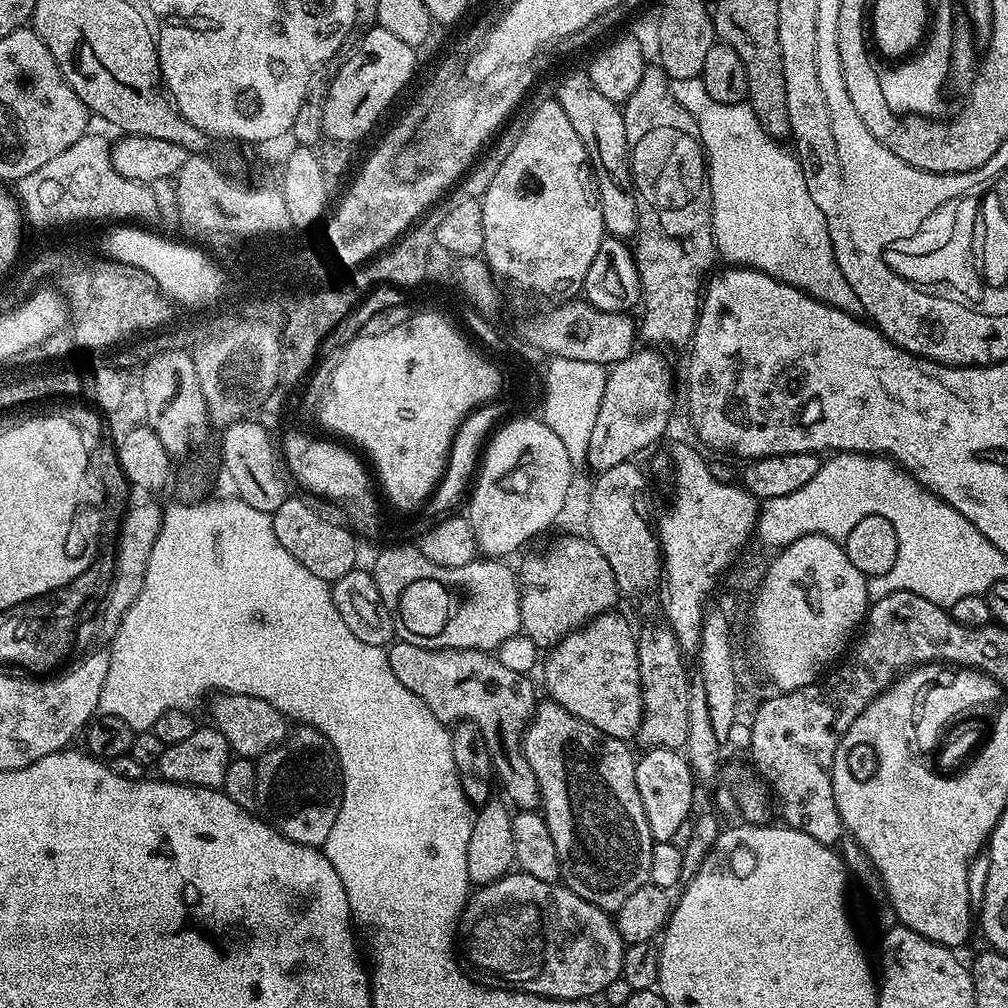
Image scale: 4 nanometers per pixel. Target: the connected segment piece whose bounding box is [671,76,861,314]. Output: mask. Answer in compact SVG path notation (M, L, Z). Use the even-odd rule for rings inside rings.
M700 76L694 78L686 78L685 80L672 80L672 93L674 98L686 109L694 118L694 122L700 131L700 143L704 145L704 155L708 166L708 181L712 187L712 233L716 239L716 250L721 257L724 256L729 260L729 265L743 266L748 270L764 272L773 280L781 280L783 284L789 288L797 288L805 296L813 296L814 299L821 304L828 304L833 310L838 312L846 312L856 314L861 311L857 295L850 290L850 285L846 282L845 275L838 268L838 262L835 261L834 247L830 242L830 234L827 230L826 218L822 214L822 210L818 210L818 206L814 202L814 198L810 198L810 190L806 190L806 178L800 169L800 162L796 159L791 151L784 149L785 145L772 136L761 124L754 114L754 110L747 104L723 104L722 102L714 102L714 98L710 98L710 94L706 94L706 86Z

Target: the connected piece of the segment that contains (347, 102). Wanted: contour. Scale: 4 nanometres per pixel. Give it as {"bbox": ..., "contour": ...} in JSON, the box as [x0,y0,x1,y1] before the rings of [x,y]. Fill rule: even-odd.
{"bbox":[323,27,417,146],"contour":[[[369,27],[368,33],[356,44],[356,49],[344,60],[336,72],[328,97],[324,100],[323,135],[332,142],[345,146],[351,140],[360,140],[380,120],[380,115],[392,104],[392,99],[412,80],[417,53],[406,42],[401,42],[390,30]]]}

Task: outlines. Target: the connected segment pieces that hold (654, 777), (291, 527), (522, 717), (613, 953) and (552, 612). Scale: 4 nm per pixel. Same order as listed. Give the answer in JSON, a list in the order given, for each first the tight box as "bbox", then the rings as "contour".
[{"bbox":[636,748,697,844],"contour":[[[650,748],[636,761],[638,794],[642,797],[642,810],[646,810],[646,822],[650,822],[650,834],[657,844],[667,844],[678,831],[678,825],[692,816],[691,802],[697,785],[691,766],[677,749]]]},{"bbox":[271,498,357,582],"contour":[[[290,498],[282,502],[282,506],[271,513],[271,517],[278,542],[282,542],[282,547],[288,553],[294,554],[294,558],[298,558],[298,562],[302,562],[302,566],[306,566],[310,574],[318,574],[318,578],[335,582],[357,567],[357,537],[347,527],[344,529],[340,524],[331,524],[326,517],[319,516],[306,501]]]},{"bbox":[387,642,540,810],"contour":[[[396,642],[387,649],[390,670],[406,690],[418,694],[426,706],[430,706],[430,714],[449,726],[461,721],[468,721],[482,734],[486,742],[486,750],[490,750],[492,771],[498,777],[498,784],[504,787],[503,795],[520,810],[536,810],[540,808],[540,787],[538,778],[534,778],[534,770],[530,770],[530,762],[526,762],[526,754],[522,747],[522,733],[536,710],[538,697],[536,688],[528,681],[529,677],[518,670],[510,670],[495,655],[480,652],[477,648],[458,650],[457,648],[423,648],[413,644]]]},{"bbox":[458,870,626,1000],"contour":[[[512,870],[498,881],[477,887],[469,895],[468,902],[464,905],[464,912],[460,915],[458,936],[461,941],[464,939],[464,952],[468,955],[469,962],[474,967],[481,968],[484,972],[489,972],[496,979],[493,981],[499,982],[512,990],[529,992],[535,996],[549,996],[555,1000],[586,1000],[599,997],[606,990],[606,986],[610,986],[610,982],[614,982],[614,978],[618,978],[621,975],[620,971],[622,970],[624,949],[626,947],[624,939],[620,937],[616,929],[615,919],[605,912],[604,909],[596,908],[590,902],[578,898],[578,894],[574,894],[570,889],[565,888],[563,883],[539,881],[538,878],[531,877],[530,874],[519,870]]]},{"bbox":[518,534,622,650],"contour":[[[584,534],[564,536],[537,556],[528,556],[518,568],[520,581],[520,626],[523,635],[535,642],[537,649],[548,650],[562,638],[604,612],[613,611],[622,593],[616,585],[614,570],[598,546]]]}]

